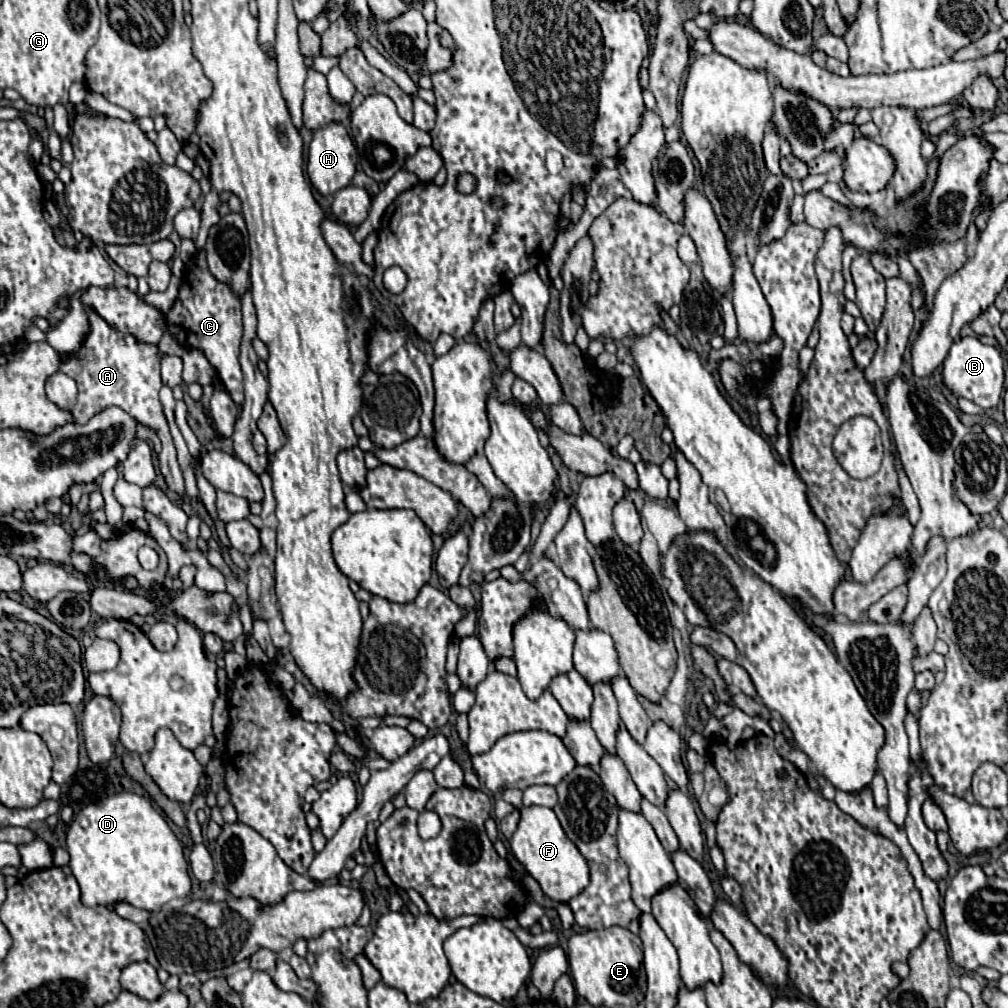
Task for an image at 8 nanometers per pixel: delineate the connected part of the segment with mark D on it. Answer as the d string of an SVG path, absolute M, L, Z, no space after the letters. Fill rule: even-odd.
M120 792L84 806L66 832L70 870L80 884L84 906L108 906L128 902L136 908L156 912L172 898L190 894L188 864L182 844L152 808L134 792Z

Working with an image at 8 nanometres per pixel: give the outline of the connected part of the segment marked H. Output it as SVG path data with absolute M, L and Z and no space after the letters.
M330 122L326 128L316 130L314 138L310 142L310 148L308 148L308 176L310 176L312 186L322 196L330 196L330 194L336 194L338 190L346 188L354 178L356 158L358 158L358 152L354 148L354 142L350 140L350 136L342 124Z

